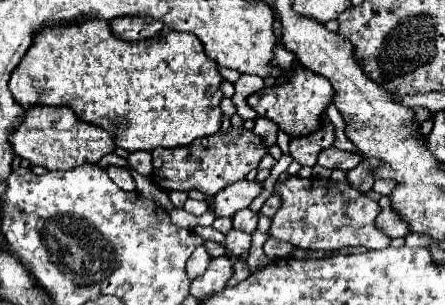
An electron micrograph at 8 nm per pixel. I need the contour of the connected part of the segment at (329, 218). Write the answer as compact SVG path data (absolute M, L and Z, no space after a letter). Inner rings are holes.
M290 176L288 180L278 180L274 184L274 194L280 196L282 206L272 218L270 236L290 242L296 248L302 250L340 250L346 246L366 246L370 250L386 248L390 246L390 238L376 226L376 216L382 212L380 204L376 200L370 200L360 190L352 188L348 182L332 182L332 180L320 180L320 178L300 178Z

